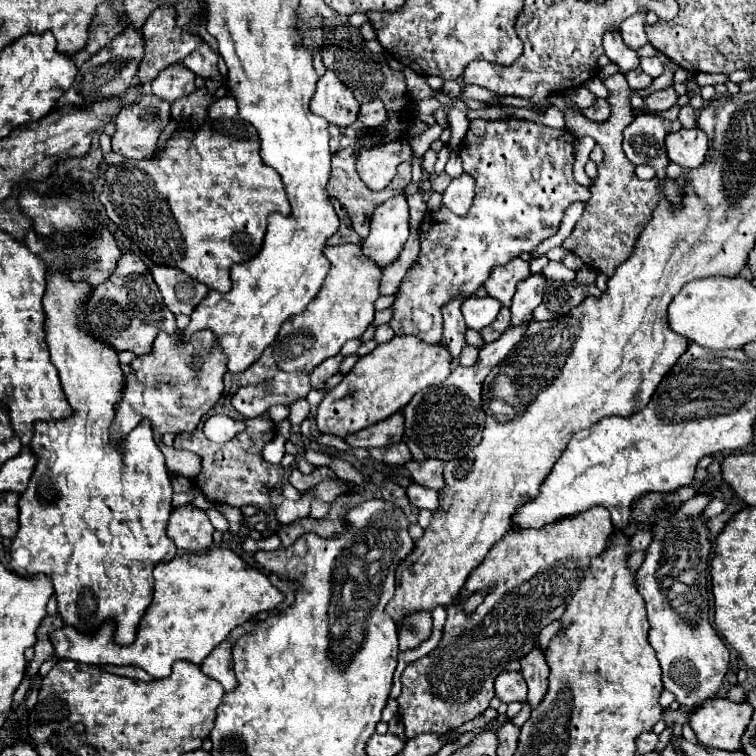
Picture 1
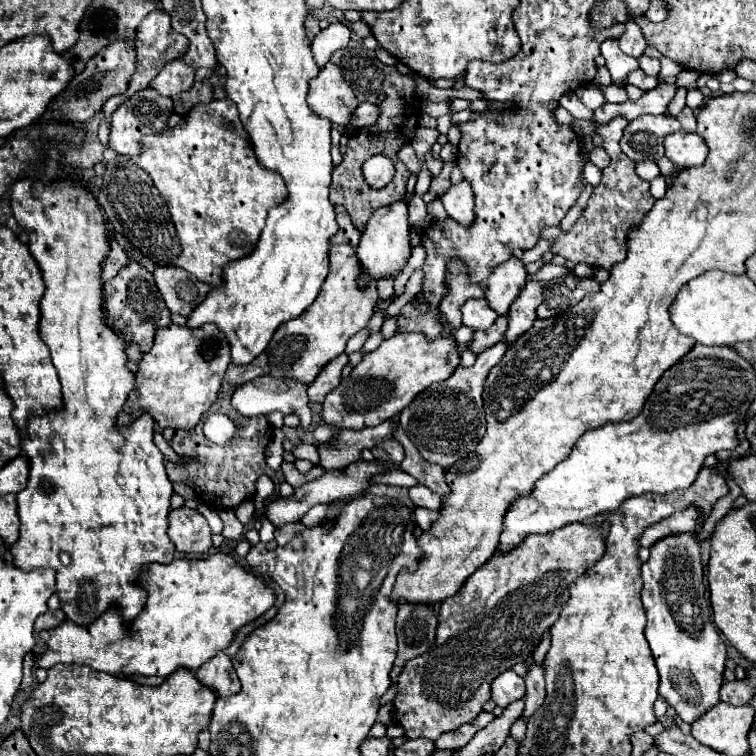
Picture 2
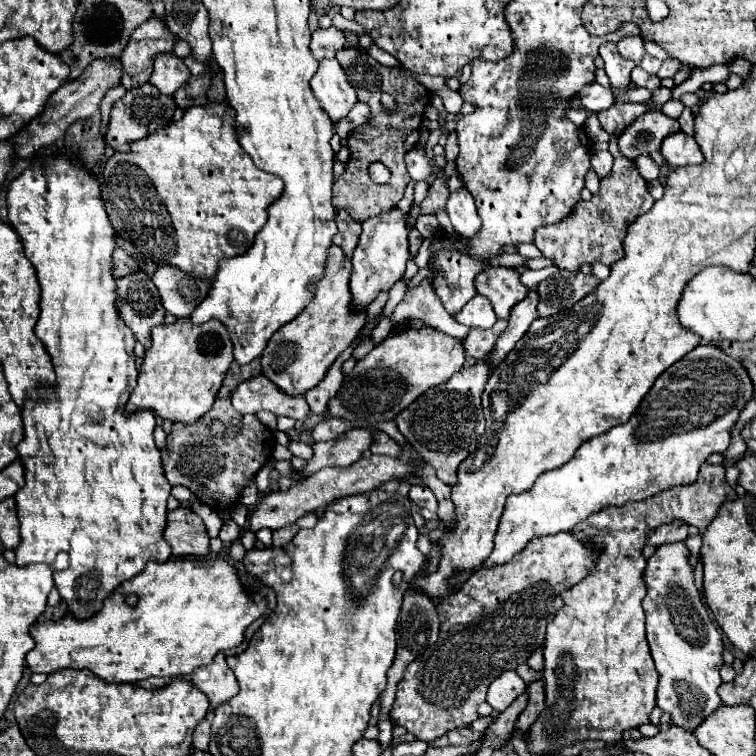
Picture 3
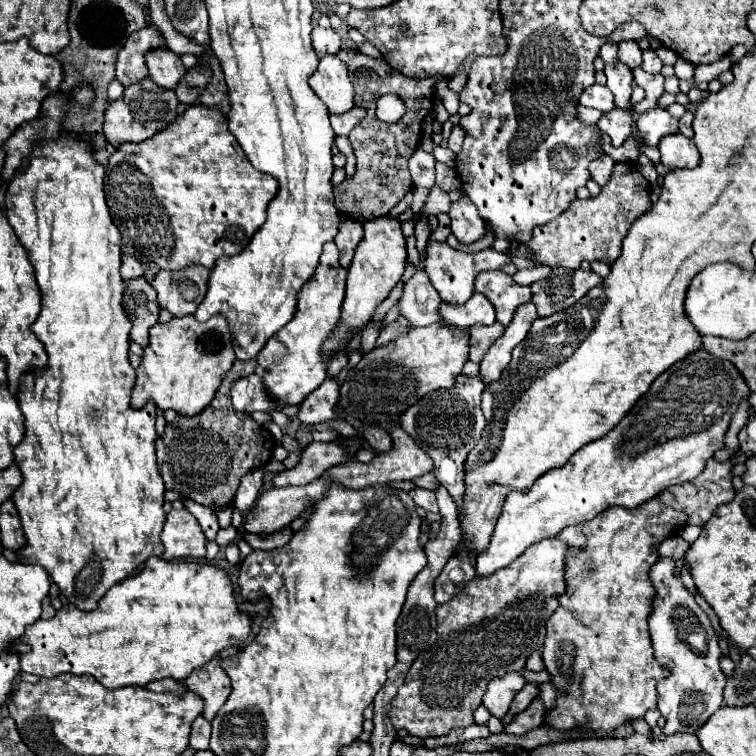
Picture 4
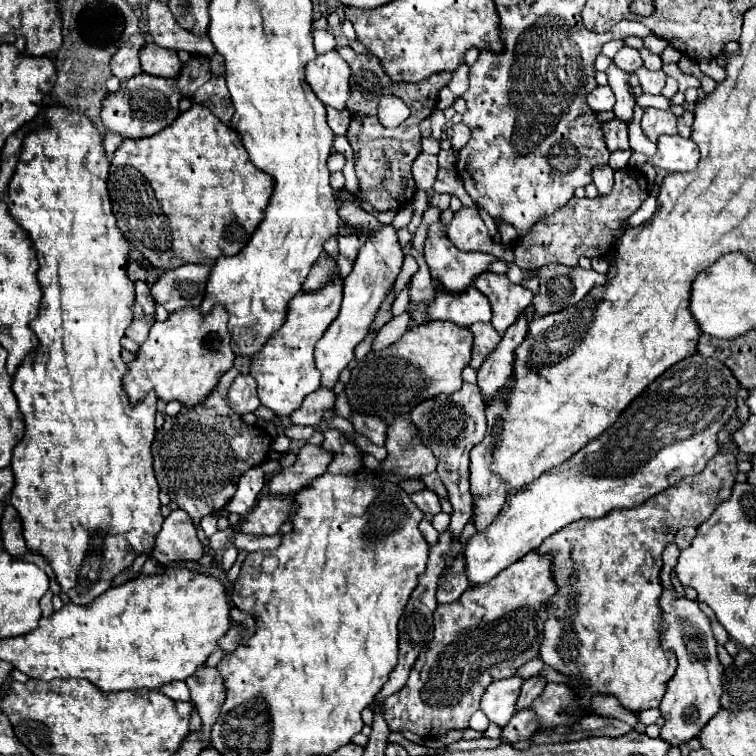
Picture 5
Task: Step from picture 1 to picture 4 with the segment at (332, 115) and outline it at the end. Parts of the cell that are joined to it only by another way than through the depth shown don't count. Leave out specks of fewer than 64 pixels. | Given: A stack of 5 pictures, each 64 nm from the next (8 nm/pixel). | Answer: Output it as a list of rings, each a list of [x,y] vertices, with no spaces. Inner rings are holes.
[[[336,56],[320,58],[310,86],[330,114],[344,114],[354,106],[354,88],[348,80],[348,70]]]

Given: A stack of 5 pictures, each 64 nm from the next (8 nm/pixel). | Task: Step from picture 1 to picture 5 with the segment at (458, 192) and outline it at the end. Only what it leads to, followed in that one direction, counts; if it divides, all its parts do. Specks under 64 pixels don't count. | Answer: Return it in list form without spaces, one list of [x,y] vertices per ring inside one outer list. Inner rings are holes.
[[[462,206],[458,212],[454,212],[452,224],[448,228],[448,238],[450,242],[460,248],[460,250],[482,250],[482,252],[492,252],[500,260],[514,262],[514,252],[510,246],[504,244],[494,244],[492,238],[488,236],[488,230],[478,214],[478,208],[474,206]]]

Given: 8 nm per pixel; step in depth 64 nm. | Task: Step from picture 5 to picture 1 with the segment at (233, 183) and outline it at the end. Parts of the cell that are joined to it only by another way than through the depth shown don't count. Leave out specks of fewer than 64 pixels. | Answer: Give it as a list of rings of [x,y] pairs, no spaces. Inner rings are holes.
[[[230,94],[224,96],[224,98],[220,98],[220,100],[216,100],[212,104],[212,108],[208,110],[208,120],[206,120],[206,124],[202,128],[198,128],[196,132],[176,132],[168,140],[168,144],[166,144],[164,152],[160,152],[160,156],[156,156],[152,160],[140,160],[140,162],[126,160],[124,164],[112,164],[108,168],[108,172],[106,172],[106,184],[104,184],[104,190],[100,194],[100,200],[102,200],[104,208],[106,208],[108,218],[120,230],[120,232],[116,232],[116,238],[118,238],[118,246],[122,250],[128,250],[128,248],[134,250],[142,260],[148,260],[148,264],[162,264],[162,266],[180,268],[182,272],[186,272],[194,280],[200,280],[202,284],[206,284],[208,288],[218,290],[218,292],[228,292],[232,288],[230,268],[236,262],[248,262],[248,260],[252,260],[262,250],[268,216],[272,212],[280,212],[282,216],[288,216],[292,212],[290,202],[288,202],[286,192],[284,192],[284,186],[282,186],[282,178],[274,172],[274,168],[268,168],[262,162],[262,158],[260,158],[260,138],[258,138],[256,128],[238,116],[238,102],[232,100]]]

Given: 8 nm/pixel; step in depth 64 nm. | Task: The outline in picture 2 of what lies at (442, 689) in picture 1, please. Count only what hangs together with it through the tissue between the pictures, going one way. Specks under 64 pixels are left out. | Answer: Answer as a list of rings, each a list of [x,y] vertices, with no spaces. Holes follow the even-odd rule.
[[[572,522],[548,534],[526,536],[526,540],[516,544],[512,550],[494,552],[486,564],[468,576],[464,586],[458,590],[458,602],[456,596],[442,602],[434,646],[422,656],[408,660],[398,676],[394,718],[404,726],[408,738],[436,740],[440,734],[472,722],[482,712],[482,706],[490,700],[490,686],[494,678],[510,666],[532,658],[542,634],[558,620],[562,606],[568,602],[568,586],[604,554],[606,534],[608,522],[600,526]]]

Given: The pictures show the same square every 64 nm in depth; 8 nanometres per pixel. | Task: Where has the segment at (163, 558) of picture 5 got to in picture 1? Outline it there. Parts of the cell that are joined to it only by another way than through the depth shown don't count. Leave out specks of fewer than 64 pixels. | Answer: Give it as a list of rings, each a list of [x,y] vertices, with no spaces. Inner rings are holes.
[[[188,504],[172,510],[166,534],[178,548],[188,552],[202,552],[212,546],[214,526],[210,524],[204,510]]]

